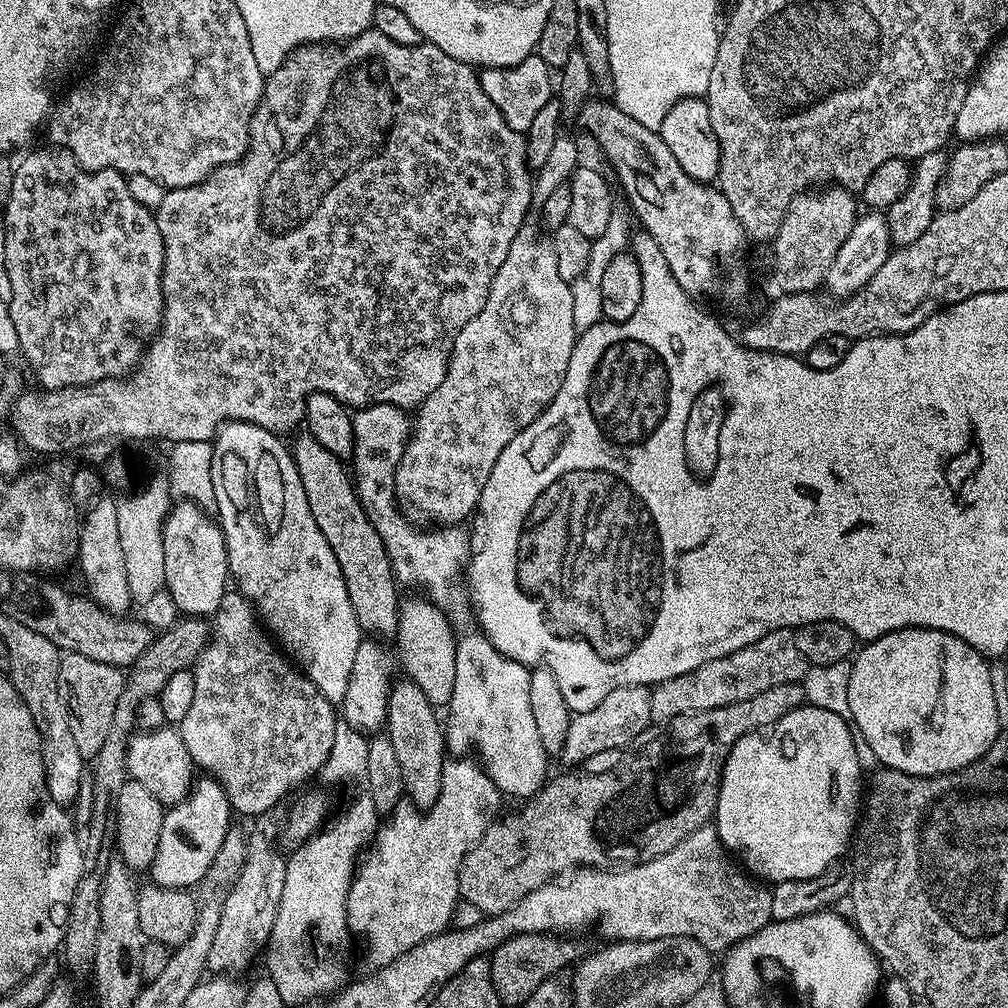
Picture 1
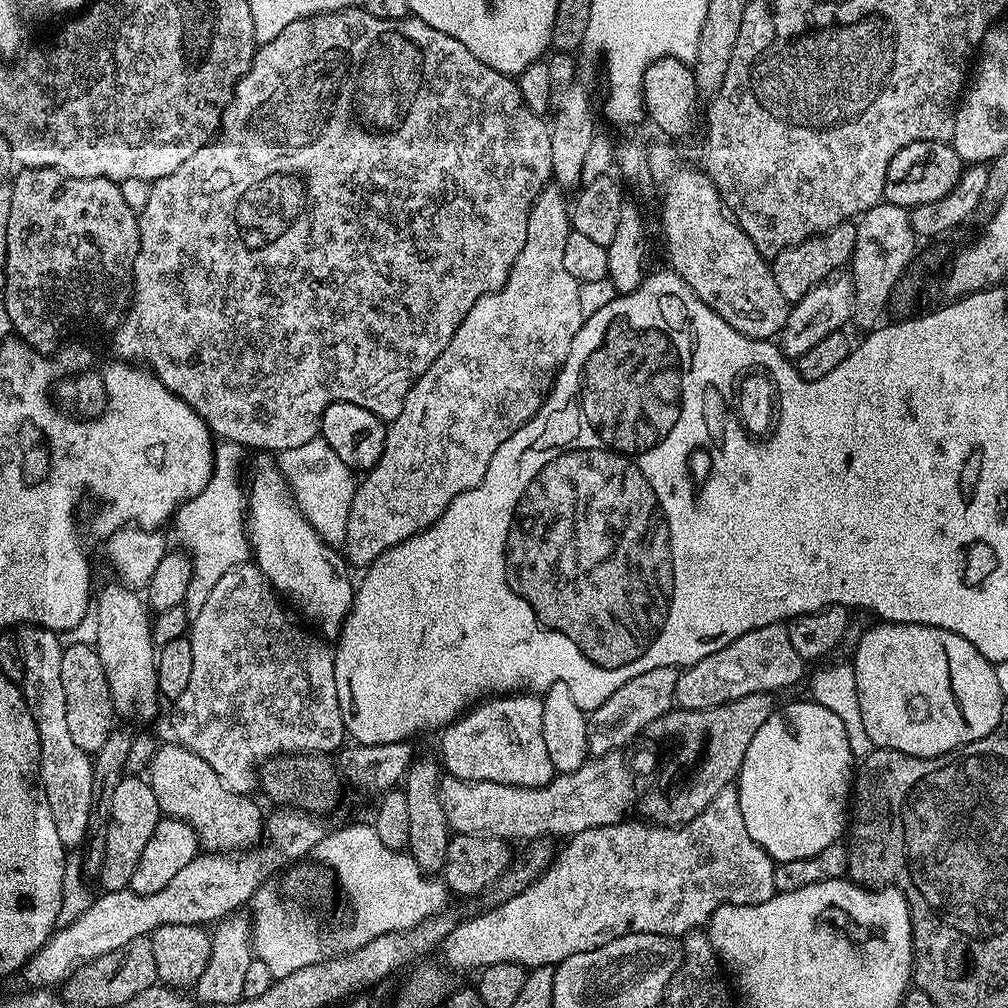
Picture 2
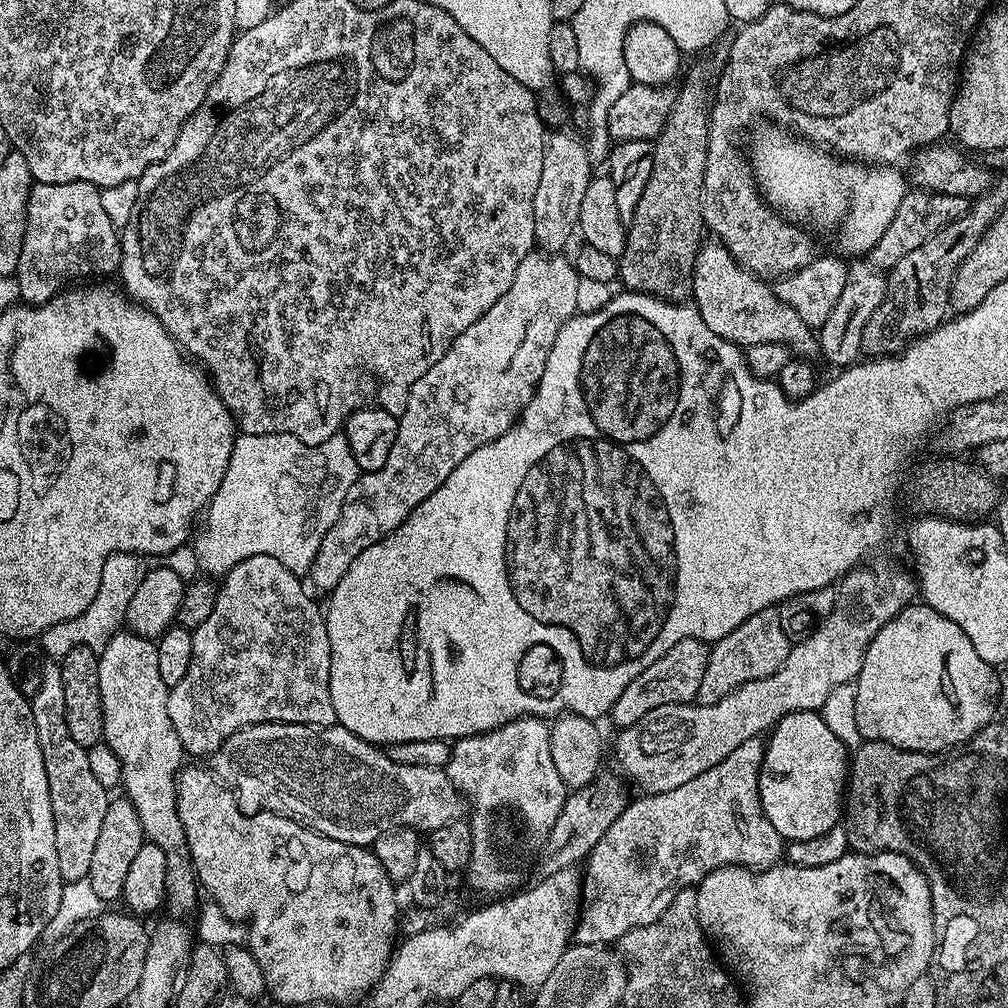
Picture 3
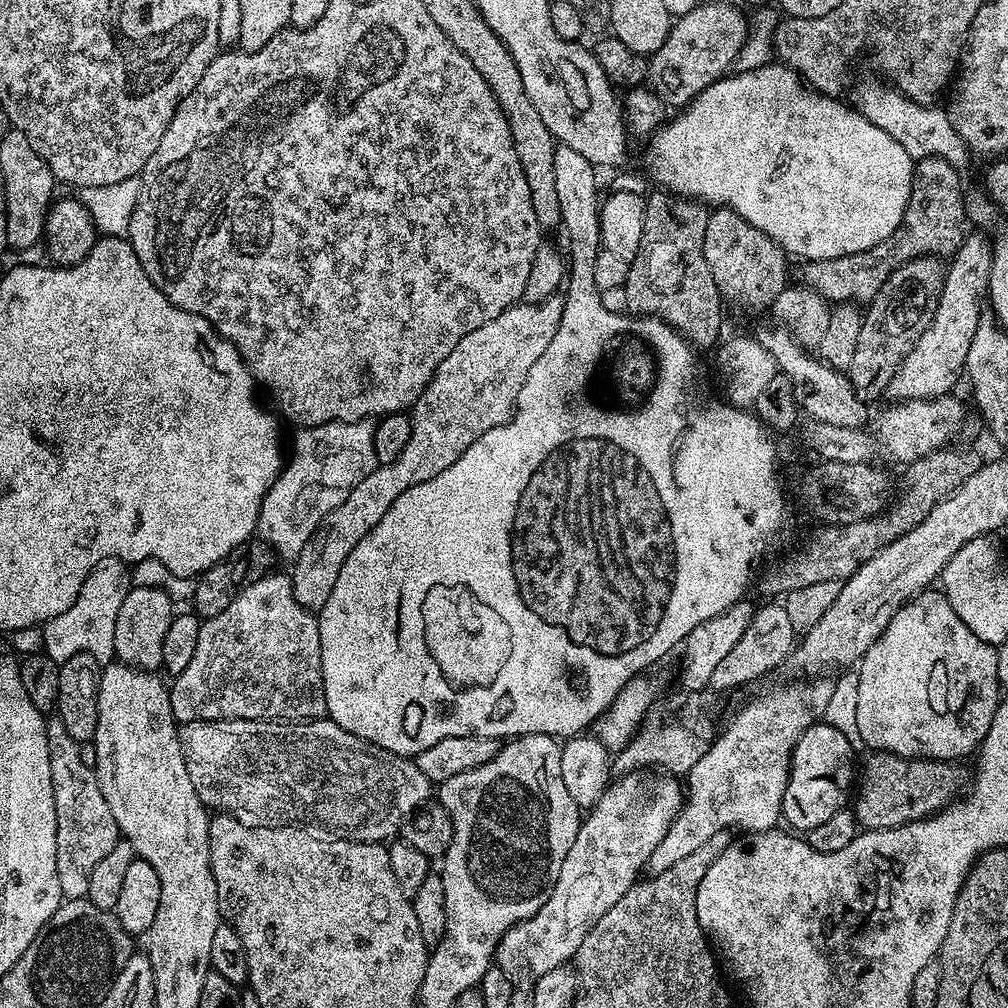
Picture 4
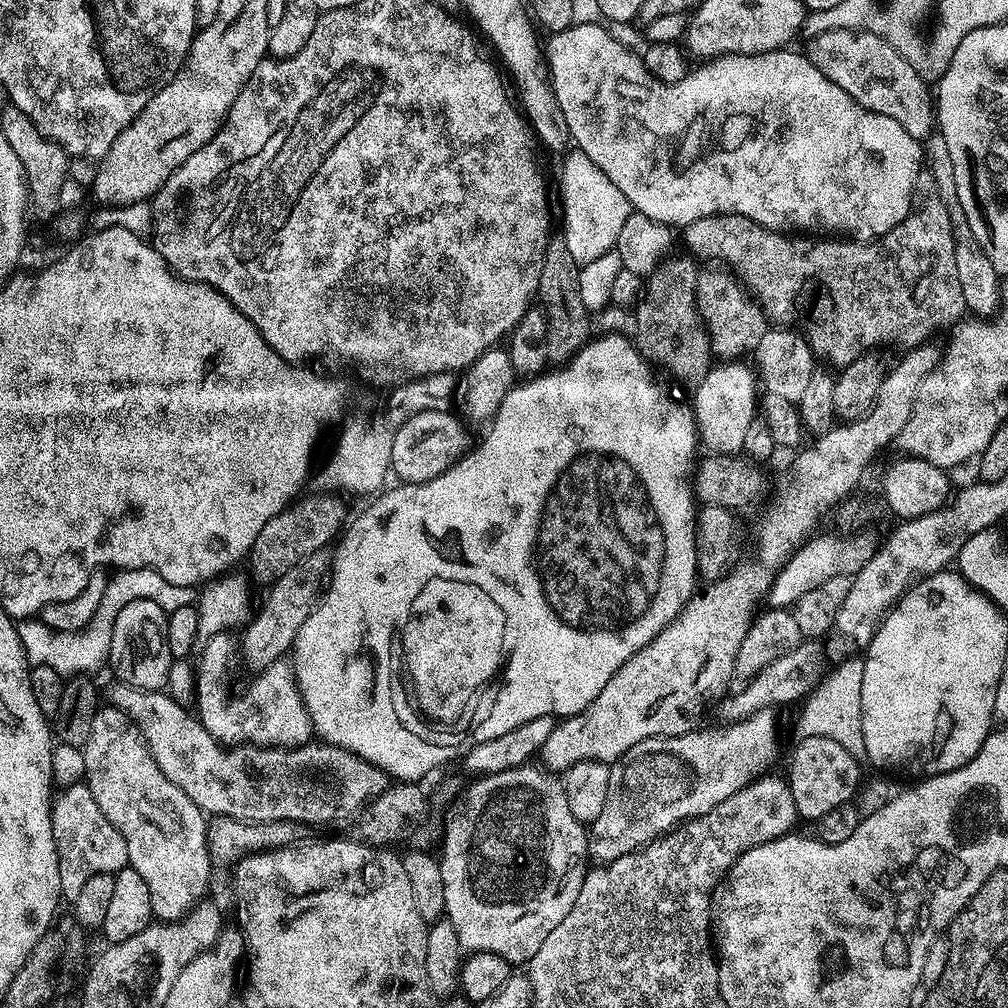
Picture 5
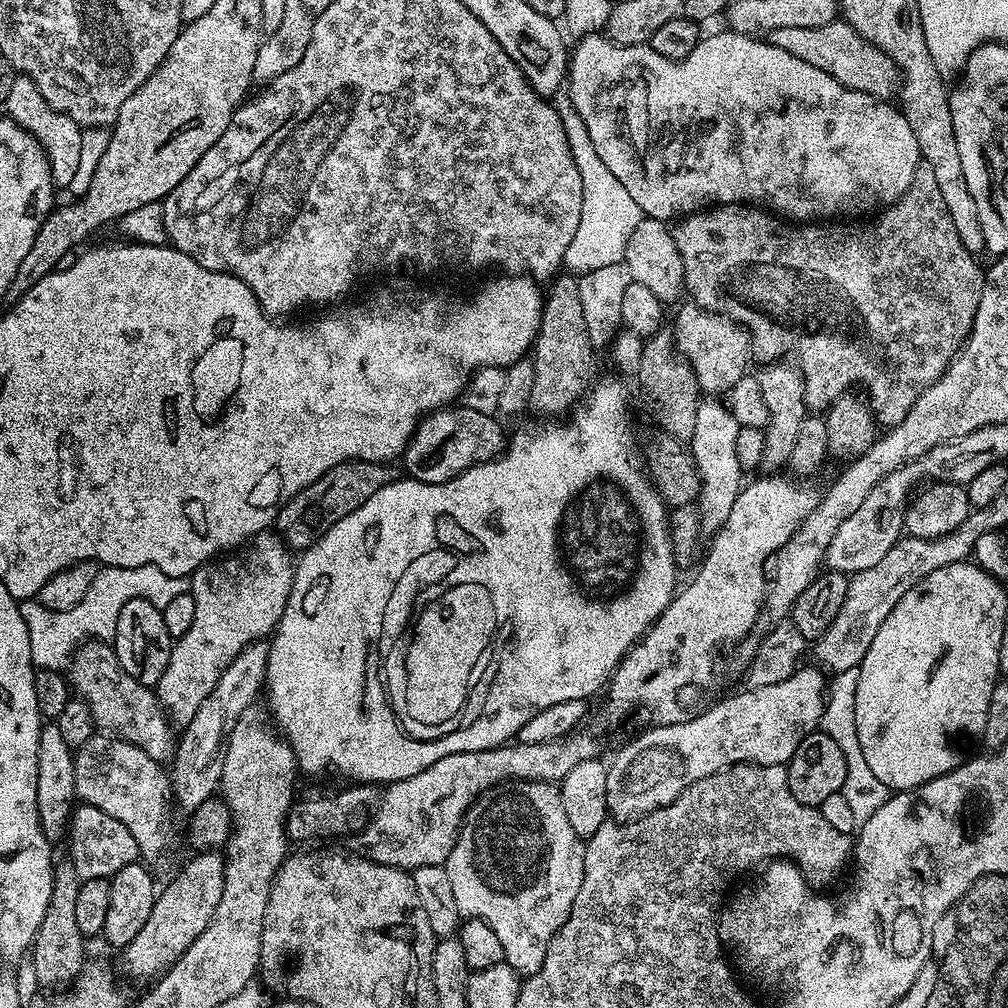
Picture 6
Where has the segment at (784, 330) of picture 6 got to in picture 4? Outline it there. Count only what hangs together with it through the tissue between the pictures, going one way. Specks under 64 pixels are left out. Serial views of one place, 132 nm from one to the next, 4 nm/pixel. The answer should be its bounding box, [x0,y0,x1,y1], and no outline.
[799,156,966,302]

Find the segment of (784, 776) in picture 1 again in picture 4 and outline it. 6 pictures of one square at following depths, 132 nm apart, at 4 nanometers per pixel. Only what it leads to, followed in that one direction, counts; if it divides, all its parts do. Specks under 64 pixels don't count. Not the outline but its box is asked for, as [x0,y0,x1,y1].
[782,722,858,834]

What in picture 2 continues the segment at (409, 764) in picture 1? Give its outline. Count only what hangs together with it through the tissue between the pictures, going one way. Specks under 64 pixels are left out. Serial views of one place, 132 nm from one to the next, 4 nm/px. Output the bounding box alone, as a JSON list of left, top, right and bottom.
[402,755,450,874]

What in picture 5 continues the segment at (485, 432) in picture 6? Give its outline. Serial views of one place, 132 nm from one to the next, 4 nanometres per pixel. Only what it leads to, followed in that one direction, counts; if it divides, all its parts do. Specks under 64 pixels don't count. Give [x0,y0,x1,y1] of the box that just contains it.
[391,410,464,484]

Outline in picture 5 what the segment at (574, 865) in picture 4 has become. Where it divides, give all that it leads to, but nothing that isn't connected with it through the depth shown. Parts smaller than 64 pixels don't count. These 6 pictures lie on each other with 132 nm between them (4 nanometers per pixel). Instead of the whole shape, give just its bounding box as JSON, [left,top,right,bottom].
[588,711,776,862]

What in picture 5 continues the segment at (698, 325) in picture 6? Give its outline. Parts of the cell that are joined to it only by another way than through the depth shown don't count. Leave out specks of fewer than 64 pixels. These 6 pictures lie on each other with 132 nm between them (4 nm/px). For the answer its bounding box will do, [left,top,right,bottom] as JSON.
[696,266,770,358]

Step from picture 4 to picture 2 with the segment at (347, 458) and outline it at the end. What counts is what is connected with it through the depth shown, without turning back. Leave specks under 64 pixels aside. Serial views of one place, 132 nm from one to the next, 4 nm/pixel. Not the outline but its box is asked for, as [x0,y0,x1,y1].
[174,436,356,623]

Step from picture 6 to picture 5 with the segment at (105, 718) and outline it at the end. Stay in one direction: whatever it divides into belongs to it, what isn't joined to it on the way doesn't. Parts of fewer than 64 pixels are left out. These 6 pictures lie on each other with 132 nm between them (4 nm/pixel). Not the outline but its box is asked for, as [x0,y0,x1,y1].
[111,682,390,824]

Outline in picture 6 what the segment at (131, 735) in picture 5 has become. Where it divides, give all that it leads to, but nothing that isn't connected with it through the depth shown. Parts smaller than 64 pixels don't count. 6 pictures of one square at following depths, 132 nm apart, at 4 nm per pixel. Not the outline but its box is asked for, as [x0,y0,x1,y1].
[74,734,170,860]

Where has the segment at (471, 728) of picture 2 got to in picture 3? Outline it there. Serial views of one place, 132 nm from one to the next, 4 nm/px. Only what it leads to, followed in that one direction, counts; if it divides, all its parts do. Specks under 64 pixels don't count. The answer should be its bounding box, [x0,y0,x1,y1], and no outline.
[446,716,566,893]

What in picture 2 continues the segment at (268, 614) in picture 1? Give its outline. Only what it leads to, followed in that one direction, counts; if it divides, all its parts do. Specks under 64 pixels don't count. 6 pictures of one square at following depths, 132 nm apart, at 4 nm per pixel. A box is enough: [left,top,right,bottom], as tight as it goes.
[246,458,354,637]

